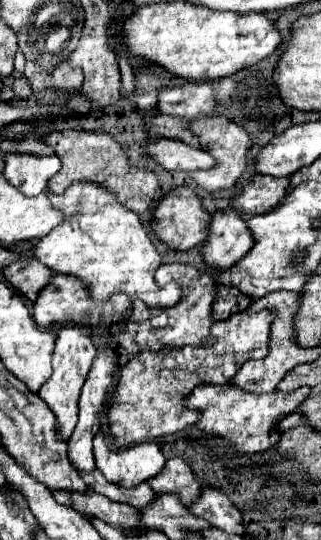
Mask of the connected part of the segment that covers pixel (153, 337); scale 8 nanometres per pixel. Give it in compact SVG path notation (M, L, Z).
M171 263L171 265L161 265L155 271L155 281L157 285L167 285L169 281L175 281L181 289L181 299L177 305L165 309L165 311L147 311L141 309L139 313L131 313L129 325L123 333L119 333L115 339L117 343L131 355L151 351L157 353L163 347L201 347L201 345L211 345L213 337L209 335L211 325L215 323L211 315L211 305L213 305L213 295L215 295L215 279L207 273L199 273L193 265L181 265L181 263Z

